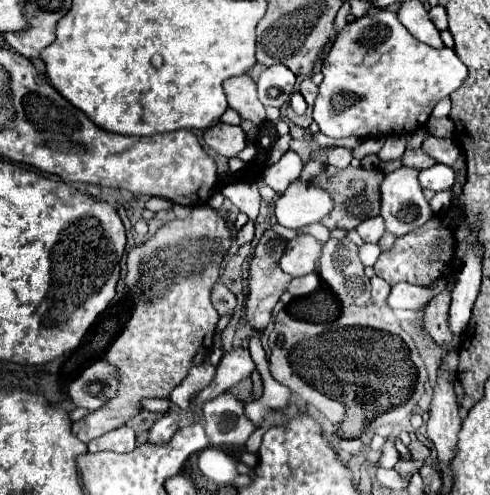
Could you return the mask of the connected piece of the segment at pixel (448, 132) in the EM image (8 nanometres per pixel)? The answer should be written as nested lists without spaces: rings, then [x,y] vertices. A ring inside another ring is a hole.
[[[431,117],[425,127],[437,137],[453,137],[453,123],[449,121],[449,117],[441,117],[441,119]]]

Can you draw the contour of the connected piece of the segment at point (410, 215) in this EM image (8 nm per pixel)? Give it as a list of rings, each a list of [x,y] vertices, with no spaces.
[[[399,167],[385,175],[381,183],[381,217],[393,235],[405,235],[421,227],[431,217],[431,207],[423,197],[415,167]]]

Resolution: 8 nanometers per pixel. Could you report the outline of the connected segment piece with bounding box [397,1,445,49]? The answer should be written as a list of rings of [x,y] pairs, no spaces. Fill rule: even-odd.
[[[405,1],[401,3],[401,9],[399,9],[399,21],[407,27],[407,31],[417,37],[419,41],[435,47],[435,49],[441,49],[445,47],[441,37],[439,37],[439,29],[433,25],[433,21],[429,19],[429,13],[427,9],[423,7],[421,1]]]

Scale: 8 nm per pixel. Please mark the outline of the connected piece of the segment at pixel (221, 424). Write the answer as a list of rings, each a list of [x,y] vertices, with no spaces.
[[[223,393],[203,405],[203,419],[209,443],[219,445],[243,445],[247,437],[257,429],[245,415],[243,403],[231,395]]]

